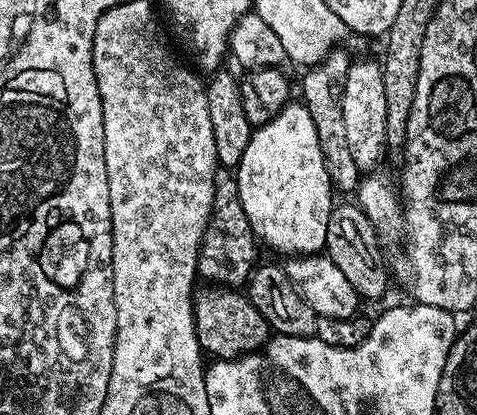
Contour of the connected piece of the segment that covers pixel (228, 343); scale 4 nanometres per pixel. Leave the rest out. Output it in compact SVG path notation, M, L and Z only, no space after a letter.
M206 285L193 296L194 321L199 345L207 356L218 359L236 359L257 351L271 338L268 321L252 305L252 301L241 290L225 285Z

